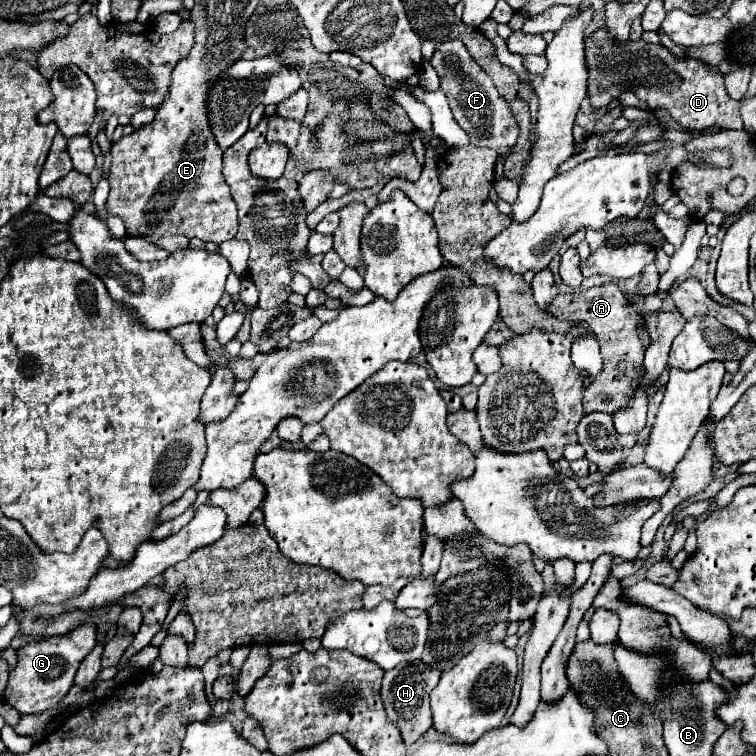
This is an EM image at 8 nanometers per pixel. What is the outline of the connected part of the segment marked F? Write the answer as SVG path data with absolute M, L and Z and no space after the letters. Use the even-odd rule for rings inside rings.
M447 40L437 46L431 66L441 78L441 92L447 96L457 124L471 136L471 144L493 148L503 152L513 146L519 136L519 124L511 114L511 108L503 96L499 96L493 80L481 70L481 66L471 58L461 40Z

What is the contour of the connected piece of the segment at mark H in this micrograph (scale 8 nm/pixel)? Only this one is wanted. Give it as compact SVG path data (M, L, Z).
M425 662L399 664L385 672L383 686L381 686L383 704L387 710L387 716L391 716L391 720L399 724L405 744L413 744L421 734L425 734L431 728L433 720L431 720L431 708L429 708L429 692L435 688L439 678L441 678L441 668Z

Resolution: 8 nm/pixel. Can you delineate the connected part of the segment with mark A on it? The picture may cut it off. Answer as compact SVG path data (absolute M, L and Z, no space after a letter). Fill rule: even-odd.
M613 282L595 286L583 292L575 292L575 294L557 294L553 302L547 306L547 312L559 320L587 324L595 332L595 338L601 346L603 370L583 392L583 408L587 412L597 410L597 412L615 414L635 396L639 384L643 382L645 344L641 338L641 326L647 330L647 324L643 322L645 318L641 312L631 312L629 308L631 304L627 296Z

